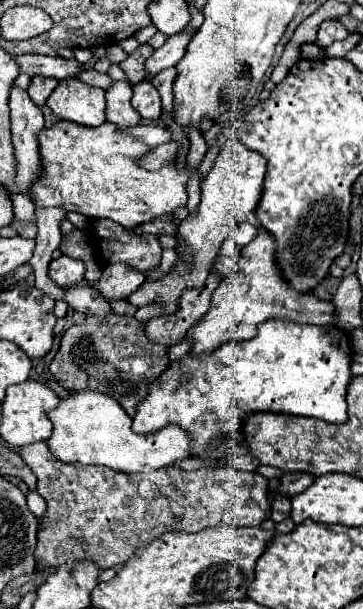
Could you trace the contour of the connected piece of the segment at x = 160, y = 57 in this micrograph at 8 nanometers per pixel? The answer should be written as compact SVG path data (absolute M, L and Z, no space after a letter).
M181 30L181 32L173 34L173 36L169 36L167 42L161 48L157 48L149 56L149 60L145 62L147 80L151 80L161 70L175 66L183 58L183 54L187 52L187 46L189 46L189 42L191 42L193 36L195 36L195 30Z

